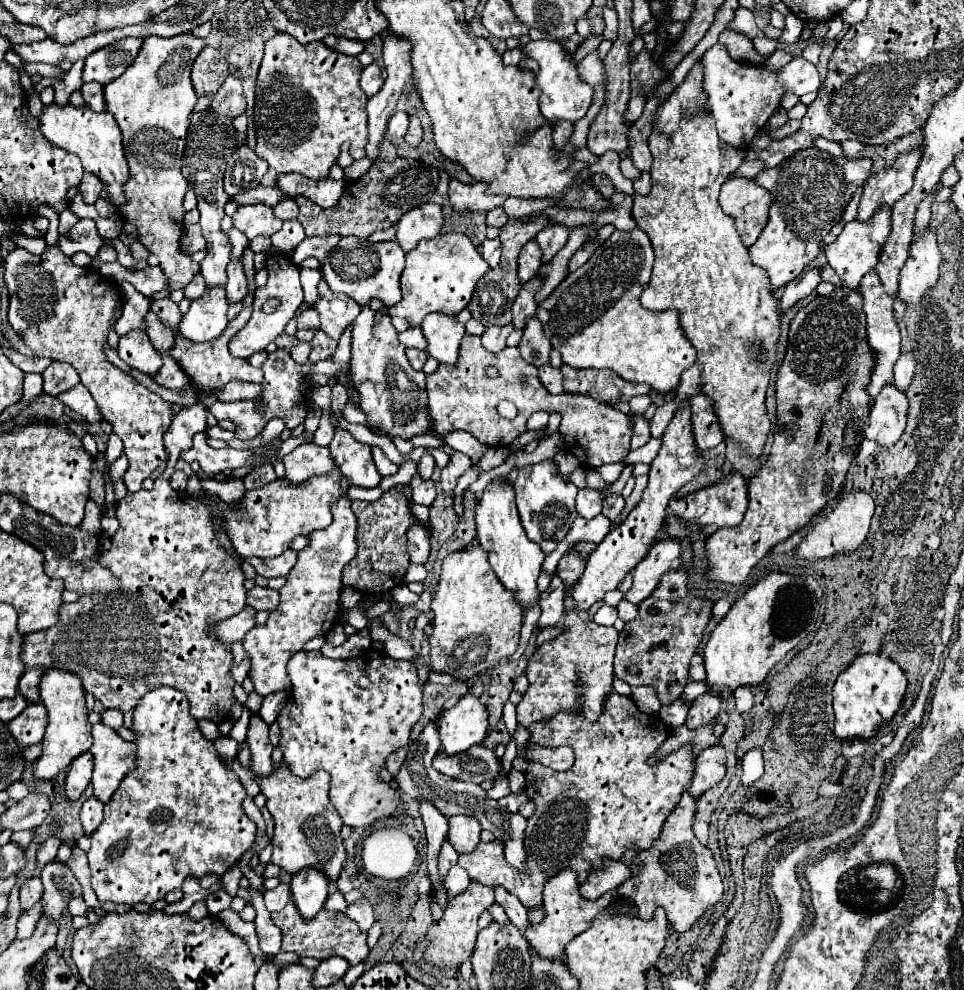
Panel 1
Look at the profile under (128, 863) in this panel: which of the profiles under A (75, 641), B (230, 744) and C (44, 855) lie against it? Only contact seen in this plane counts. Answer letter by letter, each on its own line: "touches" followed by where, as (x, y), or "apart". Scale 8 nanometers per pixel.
A: touches (172, 688)
B: touches (219, 756)
C: apart

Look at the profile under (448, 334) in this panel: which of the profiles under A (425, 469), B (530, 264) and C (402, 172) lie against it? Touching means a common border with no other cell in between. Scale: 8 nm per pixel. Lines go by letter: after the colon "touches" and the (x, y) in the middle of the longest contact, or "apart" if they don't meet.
A: apart
B: apart
C: apart

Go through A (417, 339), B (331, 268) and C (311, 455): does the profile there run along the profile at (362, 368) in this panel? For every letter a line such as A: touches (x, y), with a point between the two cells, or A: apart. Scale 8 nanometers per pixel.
A: touches (400, 341)
B: touches (378, 300)
C: apart

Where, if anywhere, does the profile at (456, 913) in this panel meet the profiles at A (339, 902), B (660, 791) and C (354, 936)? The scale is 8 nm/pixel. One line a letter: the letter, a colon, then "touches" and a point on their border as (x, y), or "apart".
A: apart
B: touches (482, 883)
C: apart

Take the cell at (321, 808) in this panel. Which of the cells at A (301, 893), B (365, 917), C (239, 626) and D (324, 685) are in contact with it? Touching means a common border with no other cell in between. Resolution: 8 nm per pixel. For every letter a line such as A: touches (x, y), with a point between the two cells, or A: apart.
A: touches (318, 870)
B: apart
C: apart
D: touches (329, 786)

